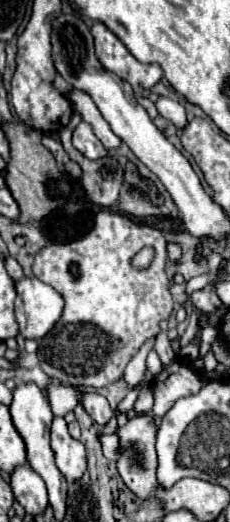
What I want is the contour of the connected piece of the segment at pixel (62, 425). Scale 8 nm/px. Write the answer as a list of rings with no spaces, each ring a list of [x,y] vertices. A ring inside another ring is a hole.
[[[61,417],[53,419],[53,429],[51,429],[51,447],[55,451],[55,461],[59,471],[65,475],[67,483],[75,483],[83,477],[87,469],[87,457],[85,457],[85,447],[81,441],[75,441],[67,433],[67,423]]]

